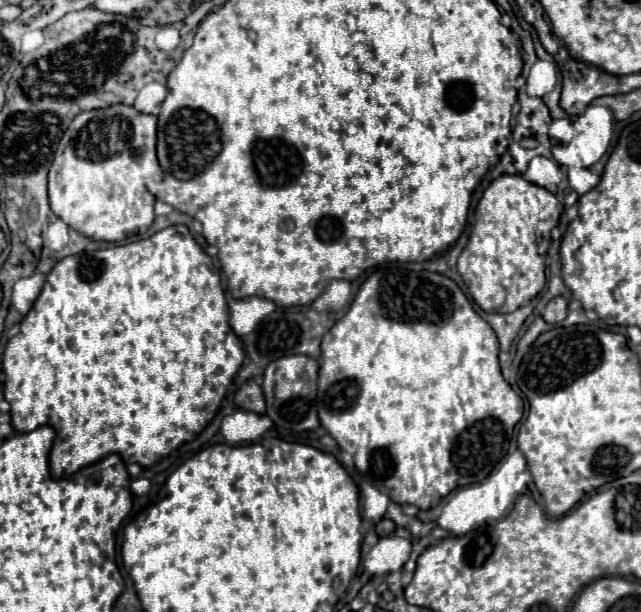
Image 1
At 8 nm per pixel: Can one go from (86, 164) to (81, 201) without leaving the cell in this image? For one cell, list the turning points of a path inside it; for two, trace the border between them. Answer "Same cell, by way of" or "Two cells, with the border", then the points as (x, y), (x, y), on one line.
Same cell, by way of (86, 183)

